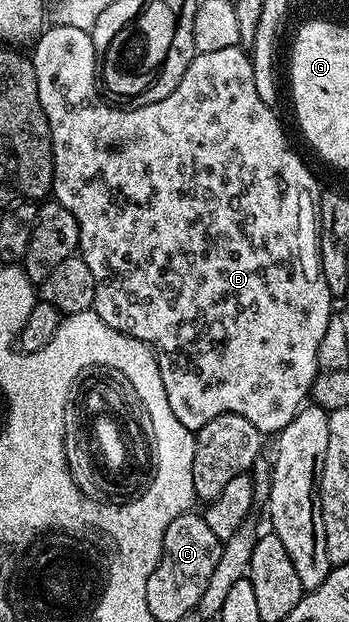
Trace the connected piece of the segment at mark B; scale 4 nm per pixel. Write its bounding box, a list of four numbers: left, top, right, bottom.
[32,24,332,434]

